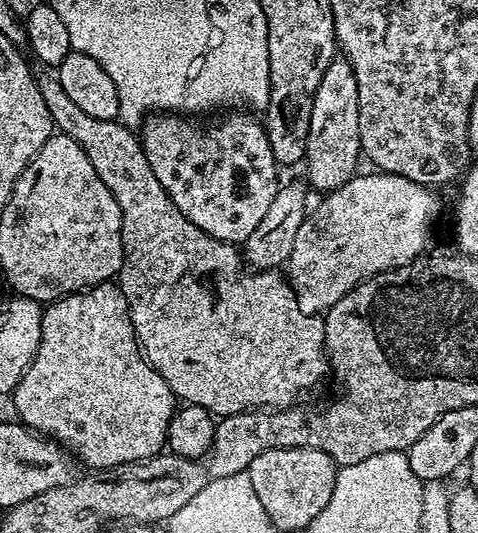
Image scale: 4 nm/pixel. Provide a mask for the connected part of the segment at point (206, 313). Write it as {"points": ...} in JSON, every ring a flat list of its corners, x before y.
{"points":[[45,68,41,71,43,71,42,74,36,75,37,87,43,96,43,104,47,104,47,112,53,117,56,129,62,134,71,136,71,140,75,140,81,145,83,152,87,152,87,160,91,160,91,168,95,168,95,172,99,172,99,180,103,180,103,184,107,184,111,196,115,196,121,209,121,242,125,246,125,257,119,275,121,296,129,306,129,321,134,330,138,332,157,330,157,343,153,346,151,361,159,372,159,376,163,376,164,382,169,386,170,395,177,397,178,394,182,398,180,400,182,403,207,408,214,416,243,414,246,410,262,408,292,407,294,405,293,397,300,390,315,385,324,374,327,374,324,321,320,317,303,312,303,308,299,308,292,286,276,269,257,273,250,272,248,269,241,270,243,254,234,243,212,238,210,234,203,232,203,228,191,224,191,220,187,220,187,216,183,216,183,212,179,212,179,208,175,208,175,204,171,200,171,196,167,196,163,184,159,184,159,180,155,180,155,172,151,172,151,164,147,164,145,147,142,146,140,137,130,127,117,120,95,120,91,116,87,116,87,112,83,112,83,108,77,107,72,102,71,96,67,96,67,92,63,92,63,84,59,84,56,73,52,69]]}

